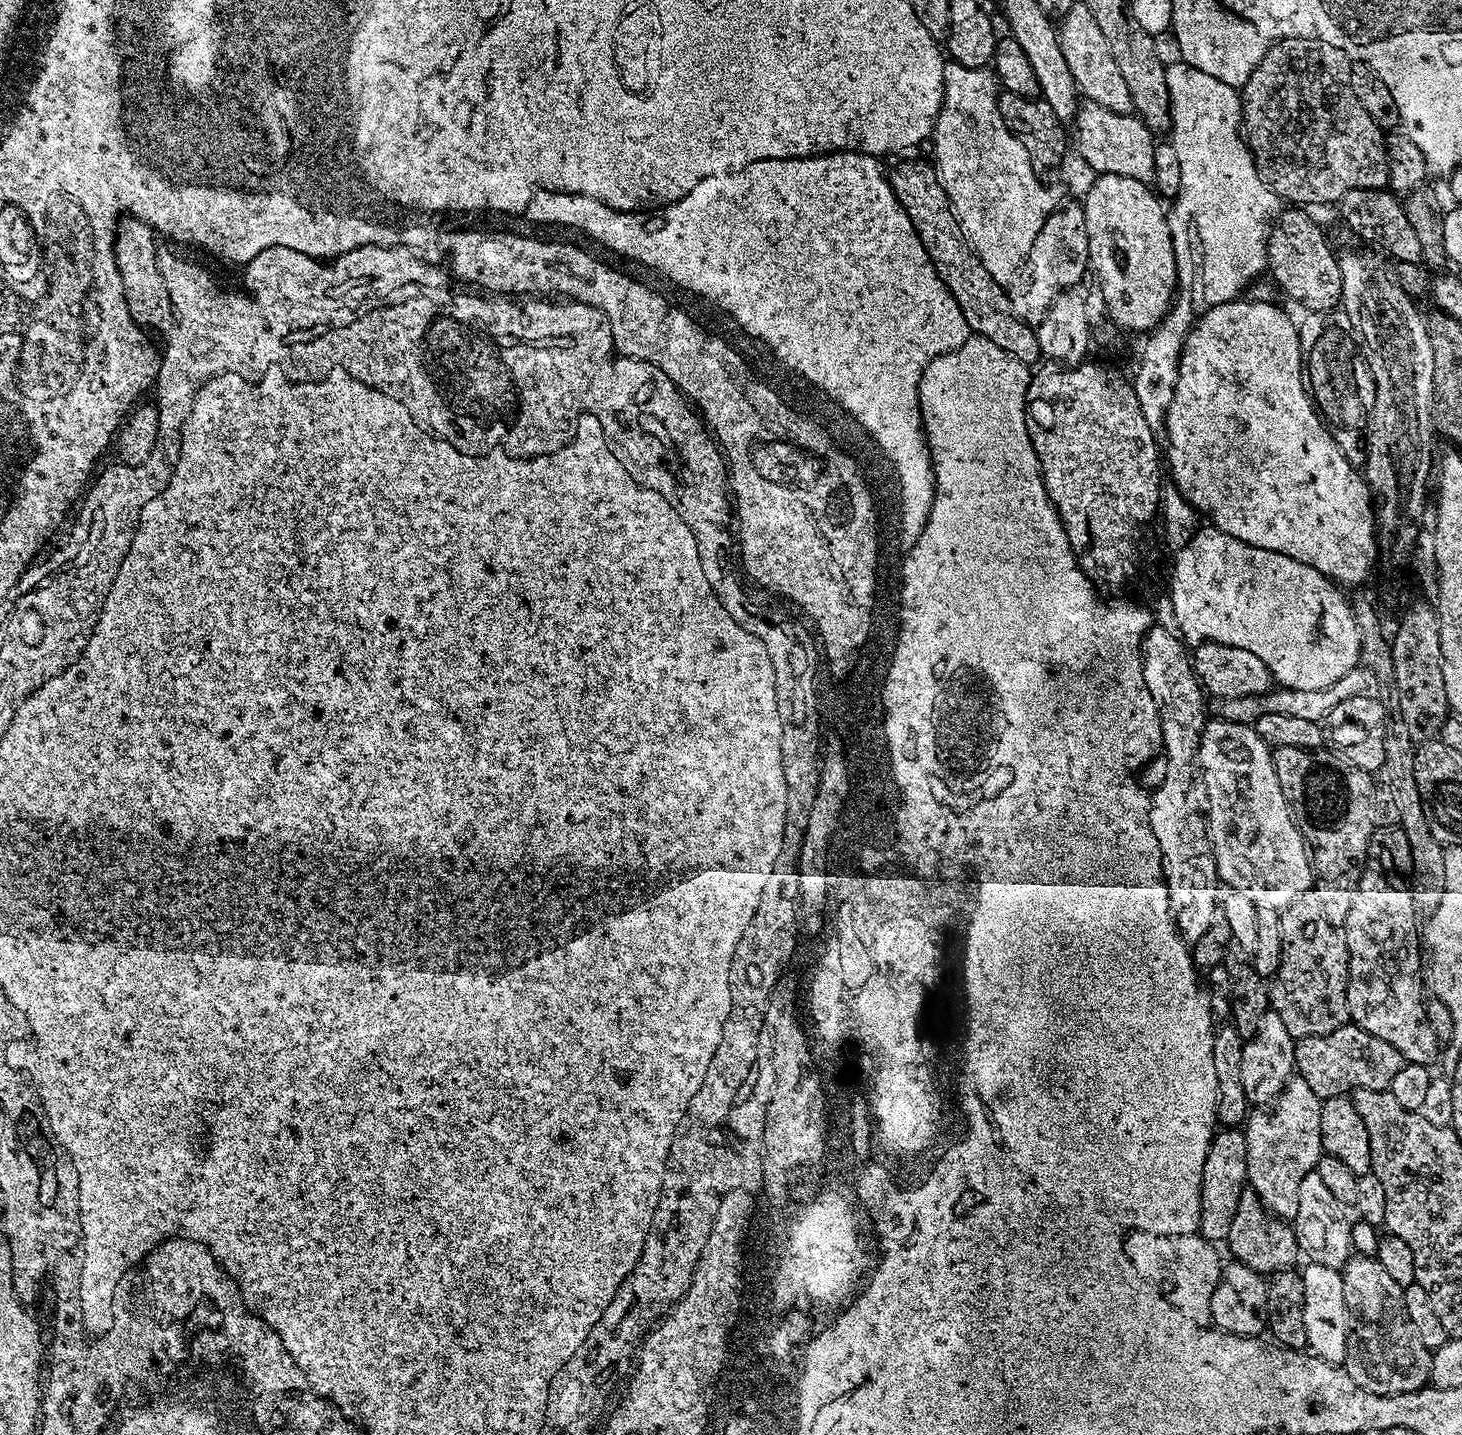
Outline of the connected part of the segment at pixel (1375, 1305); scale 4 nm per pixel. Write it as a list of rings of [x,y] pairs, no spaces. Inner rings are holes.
[[[1353,1254],[1342,1269],[1342,1290],[1354,1321],[1354,1335],[1342,1367],[1370,1394],[1417,1392],[1432,1378],[1432,1352],[1412,1325],[1404,1305],[1404,1288],[1378,1262],[1375,1256]]]

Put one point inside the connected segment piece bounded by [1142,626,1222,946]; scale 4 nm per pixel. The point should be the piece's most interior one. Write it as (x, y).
(1176, 816)

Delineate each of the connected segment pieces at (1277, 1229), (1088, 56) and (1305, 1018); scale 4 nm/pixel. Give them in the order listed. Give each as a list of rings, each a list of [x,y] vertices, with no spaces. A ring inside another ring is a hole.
[[[1245,1190],[1242,1198],[1238,1198],[1238,1210],[1234,1210],[1234,1223],[1230,1226],[1230,1234],[1226,1247],[1233,1252],[1235,1259],[1241,1264],[1250,1266],[1250,1270],[1261,1274],[1271,1274],[1276,1271],[1291,1269],[1296,1259],[1301,1259],[1302,1253],[1296,1241],[1296,1229],[1287,1220],[1273,1216],[1258,1194]]]
[[[1082,2],[1071,4],[1063,9],[1059,17],[1061,20],[1058,20],[1058,31],[1062,54],[1066,57],[1066,66],[1070,66],[1070,74],[1074,74],[1079,95],[1091,104],[1106,106],[1106,110],[1131,113],[1133,106],[1130,90],[1122,79],[1116,59],[1110,55],[1110,46],[1106,43],[1102,29],[1098,27],[1098,21],[1094,19],[1094,14],[1090,10],[1086,10]]]
[[[1319,903],[1289,904],[1280,912],[1282,954],[1270,984],[1270,1004],[1296,1040],[1321,1036],[1349,1023],[1348,947],[1343,931],[1324,917]]]

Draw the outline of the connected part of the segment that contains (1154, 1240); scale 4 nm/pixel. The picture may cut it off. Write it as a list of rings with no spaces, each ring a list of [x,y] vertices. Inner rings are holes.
[[[1137,1228],[1124,1237],[1124,1253],[1126,1258],[1130,1258],[1134,1270],[1151,1280],[1172,1307],[1182,1310],[1192,1324],[1205,1326],[1212,1324],[1210,1298],[1214,1298],[1214,1286],[1218,1286],[1222,1267],[1222,1259],[1216,1253],[1216,1248],[1213,1241],[1205,1240],[1199,1234],[1167,1236]]]

